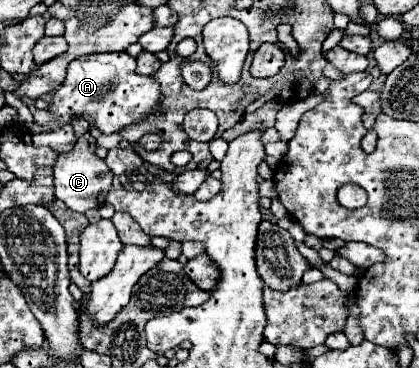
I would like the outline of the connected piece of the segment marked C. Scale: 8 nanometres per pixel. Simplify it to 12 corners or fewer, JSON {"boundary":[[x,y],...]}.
{"boundary":[[85,136],[59,154],[55,196],[75,212],[105,202],[113,172]]}

